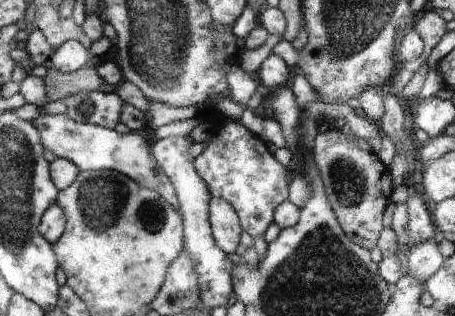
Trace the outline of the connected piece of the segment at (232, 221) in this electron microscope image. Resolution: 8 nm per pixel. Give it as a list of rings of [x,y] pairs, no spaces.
[[[211,196],[210,221],[212,234],[220,250],[226,254],[234,254],[240,246],[240,235],[243,232],[234,208],[226,200]]]

